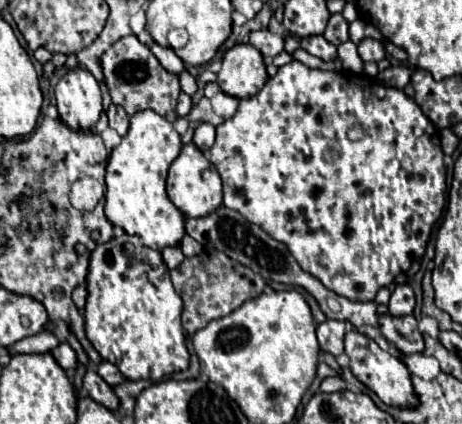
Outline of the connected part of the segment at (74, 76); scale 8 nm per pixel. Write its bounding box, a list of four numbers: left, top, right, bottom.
[55,67,103,131]

